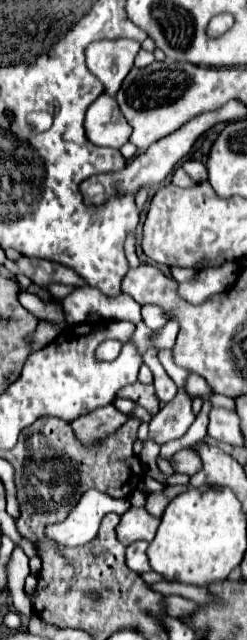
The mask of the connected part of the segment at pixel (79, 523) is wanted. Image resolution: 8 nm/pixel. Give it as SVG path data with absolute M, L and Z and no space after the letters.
M87 490L77 506L67 516L67 542L57 542L61 546L83 546L89 544L101 526L105 514L125 514L131 508L127 498L111 498L99 490Z

